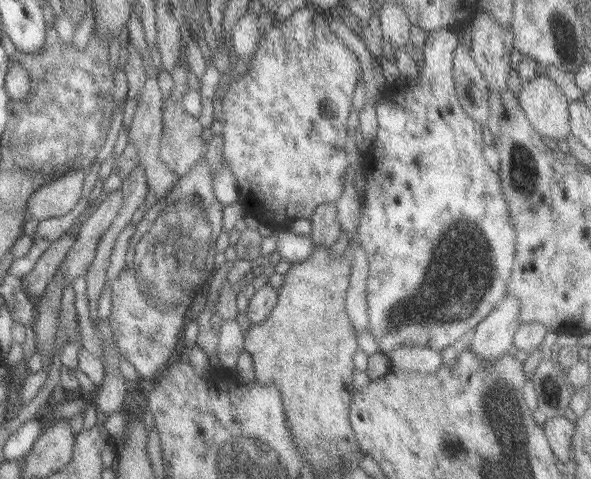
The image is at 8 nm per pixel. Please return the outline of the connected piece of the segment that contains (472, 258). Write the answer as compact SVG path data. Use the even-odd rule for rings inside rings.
M440 27L440 29L436 29L434 31L430 31L426 33L425 41L422 49L422 64L418 67L418 77L416 77L416 81L410 85L410 88L406 88L406 98L404 98L404 110L408 112L408 108L412 108L410 106L410 102L408 100L418 100L418 118L414 118L414 116L410 116L410 112L408 112L408 118L410 120L404 120L402 124L404 124L404 128L402 128L402 134L398 136L398 134L390 134L388 132L388 136L384 134L384 162L382 162L382 126L380 126L380 120L382 120L382 114L376 114L376 122L378 123L378 128L376 128L375 139L372 139L370 142L370 178L365 180L365 186L363 189L363 204L362 208L360 208L360 216L359 222L357 224L357 235L358 235L358 244L360 249L366 253L367 259L367 278L365 283L365 291L366 291L366 312L367 312L367 329L378 343L378 351L382 354L388 354L390 349L396 349L398 345L408 345L408 347L428 347L437 353L440 350L450 346L452 343L456 343L459 340L466 340L472 334L472 331L475 330L475 326L480 320L482 320L501 300L504 295L504 286L506 286L506 282L510 279L510 274L512 271L512 266L514 265L514 228L512 228L512 222L510 222L510 215L508 215L508 206L506 206L506 202L504 202L504 198L502 198L502 188L500 188L500 180L498 180L498 174L496 172L492 172L488 166L486 166L486 162L484 162L484 158L482 158L482 148L485 147L483 140L481 138L481 128L480 124L477 124L475 120L472 120L464 113L464 109L460 106L460 103L457 99L457 94L453 85L453 76L451 71L451 60L452 55L454 54L454 49L456 49L456 45L458 44L458 38L454 30L450 30L448 28Z

